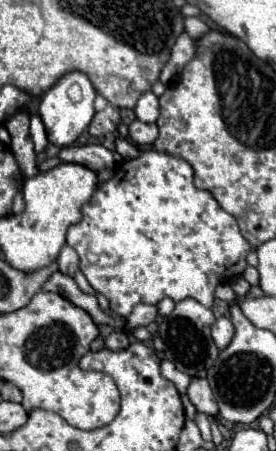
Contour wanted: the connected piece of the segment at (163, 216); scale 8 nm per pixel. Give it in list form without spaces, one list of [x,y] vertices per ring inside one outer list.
[[[153,148],[143,150],[133,160],[121,162],[115,176],[95,190],[91,200],[81,208],[81,222],[69,226],[67,244],[77,250],[81,258],[79,268],[87,282],[101,292],[109,300],[111,310],[123,318],[131,314],[135,304],[157,304],[163,298],[171,298],[173,302],[195,298],[211,308],[215,286],[241,276],[247,268],[245,256],[251,250],[239,232],[237,220],[219,208],[211,192],[195,188],[193,168],[183,158]]]

